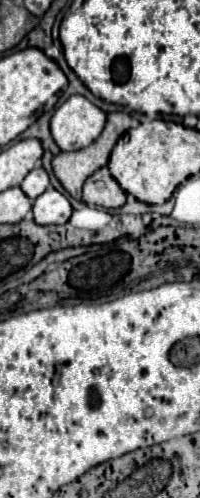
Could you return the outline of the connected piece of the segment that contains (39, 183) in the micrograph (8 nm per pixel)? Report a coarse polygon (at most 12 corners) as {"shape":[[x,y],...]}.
{"shape":[[43,166],[25,176],[21,190],[31,200],[49,188],[49,176]]}

